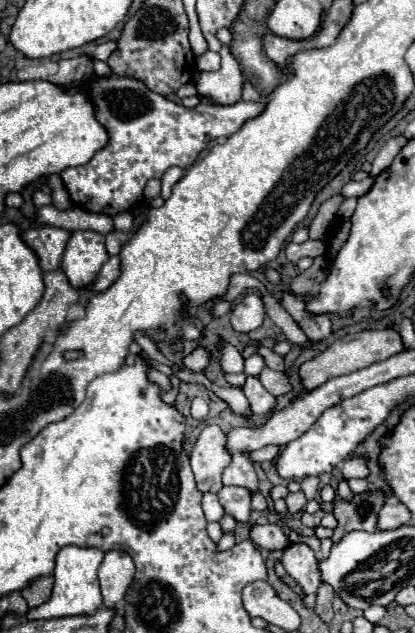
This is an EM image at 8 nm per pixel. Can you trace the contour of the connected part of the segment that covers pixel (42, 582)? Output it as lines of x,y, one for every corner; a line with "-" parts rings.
46,576
46,578
36,578
30,586
26,586
22,590
22,596
26,598
26,602
30,604
30,608
38,608
40,604
48,602
50,594
52,594
52,586
54,586
54,578

